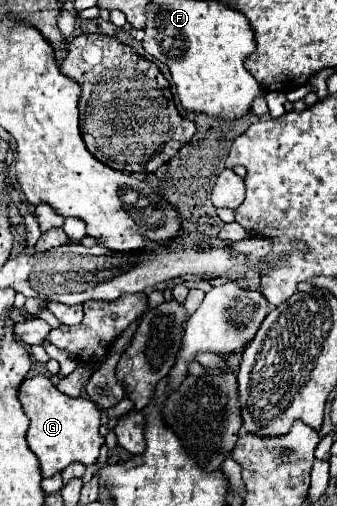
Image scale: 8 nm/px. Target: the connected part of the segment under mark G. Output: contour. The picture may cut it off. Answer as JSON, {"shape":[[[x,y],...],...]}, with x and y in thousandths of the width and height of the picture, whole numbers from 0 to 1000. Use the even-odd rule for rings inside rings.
{"shape":[[[101,743],[65,755],[59,794],[77,822],[89,826],[77,874],[89,889],[113,901],[131,941],[160,941],[214,913],[237,913],[249,921],[285,917],[309,866],[291,854],[303,830],[297,810],[279,794],[184,779],[136,743]]]}

